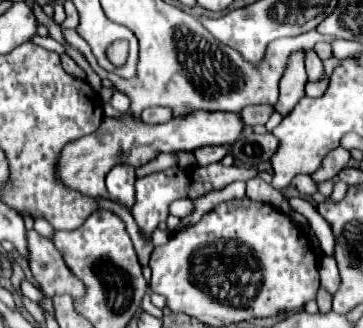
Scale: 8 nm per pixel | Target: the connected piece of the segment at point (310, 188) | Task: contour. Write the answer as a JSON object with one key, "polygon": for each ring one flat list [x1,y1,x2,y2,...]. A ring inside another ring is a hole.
{"polygon":[[296,176,296,180,292,180,292,186,296,190,300,190,302,194,308,194,308,196,318,192,318,184,310,176]]}

